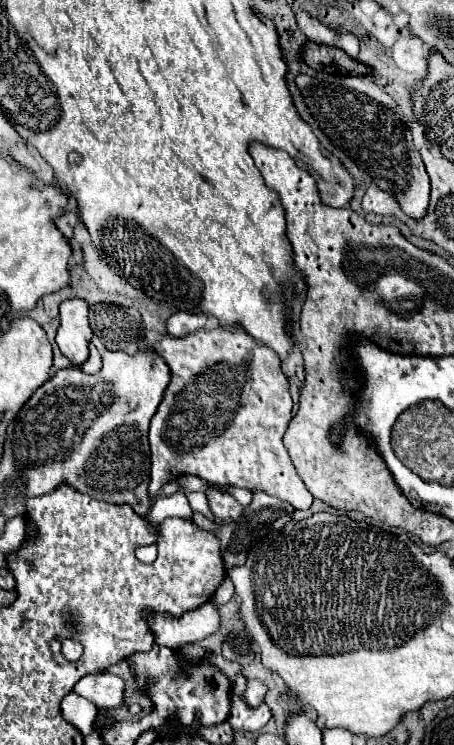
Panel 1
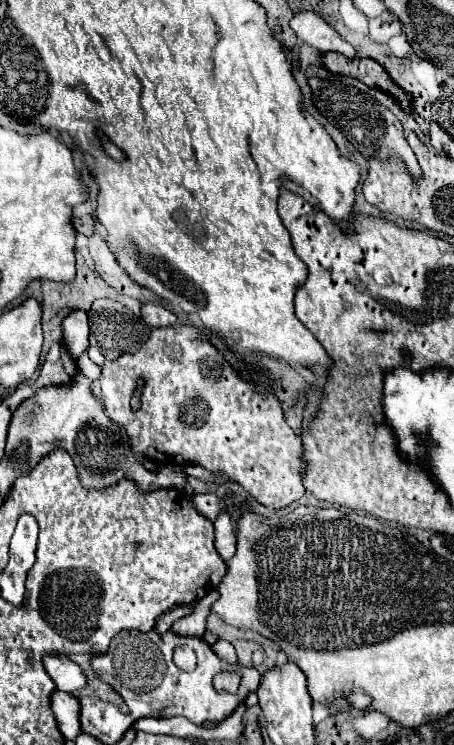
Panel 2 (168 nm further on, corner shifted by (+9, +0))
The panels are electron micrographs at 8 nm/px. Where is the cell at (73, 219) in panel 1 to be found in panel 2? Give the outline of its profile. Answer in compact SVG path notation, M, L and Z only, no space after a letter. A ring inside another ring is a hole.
M88 216L84 220L80 218L72 218L72 226L76 230L76 234L84 234L84 236L90 236L94 232L94 218Z

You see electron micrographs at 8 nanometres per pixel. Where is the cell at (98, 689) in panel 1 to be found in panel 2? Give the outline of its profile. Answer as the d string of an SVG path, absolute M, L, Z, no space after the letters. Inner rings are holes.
M44 656L44 666L50 678L54 680L56 688L62 692L76 694L88 684L82 668L76 662L72 662L68 656Z

